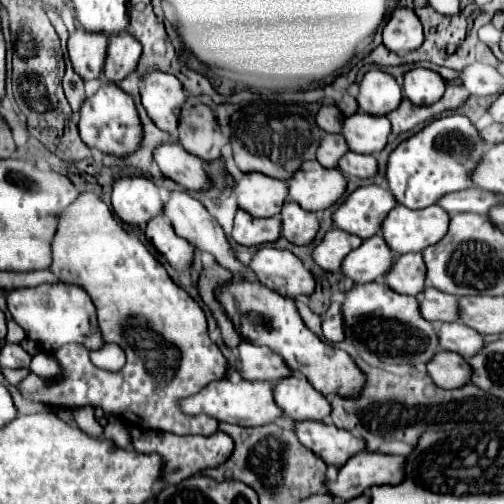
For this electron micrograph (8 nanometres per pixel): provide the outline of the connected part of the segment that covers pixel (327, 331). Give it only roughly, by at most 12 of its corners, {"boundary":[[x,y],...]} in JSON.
{"boundary":[[340,304],[322,316],[322,334],[330,344],[344,340]]}

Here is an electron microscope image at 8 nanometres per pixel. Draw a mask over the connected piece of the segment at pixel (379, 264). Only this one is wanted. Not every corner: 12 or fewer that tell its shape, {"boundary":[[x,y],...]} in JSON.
{"boundary":[[376,234],[342,260],[356,284],[382,282],[392,252]]}

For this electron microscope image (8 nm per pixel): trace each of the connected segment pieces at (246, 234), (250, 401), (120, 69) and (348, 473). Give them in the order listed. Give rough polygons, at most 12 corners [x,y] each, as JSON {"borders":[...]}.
{"borders":[[[244,210],[234,218],[232,238],[260,246],[280,238],[280,220]],[[216,380],[178,406],[238,426],[284,414],[272,382]],[[130,32],[110,36],[106,78],[122,80],[136,68],[142,46]],[[360,452],[326,480],[326,492],[352,500],[370,486],[404,478],[404,456]]]}

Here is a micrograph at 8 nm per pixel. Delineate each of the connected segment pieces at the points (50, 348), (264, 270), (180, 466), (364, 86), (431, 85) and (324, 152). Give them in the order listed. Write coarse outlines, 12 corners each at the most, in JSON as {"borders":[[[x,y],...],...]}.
{"borders":[[[76,284],[8,292],[8,310],[44,352],[102,346]],[[264,246],[248,268],[294,298],[314,292],[312,274],[290,250]],[[128,428],[136,452],[160,454],[162,482],[216,468],[232,438]],[[370,70],[360,82],[360,112],[386,116],[402,88],[390,74]],[[432,70],[404,74],[402,88],[410,102],[432,104],[446,84]],[[326,134],[316,150],[324,168],[334,168],[348,152],[342,134]]]}

